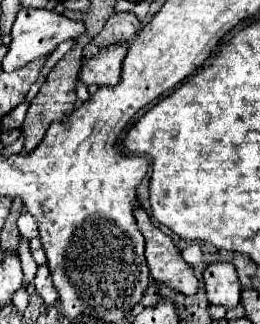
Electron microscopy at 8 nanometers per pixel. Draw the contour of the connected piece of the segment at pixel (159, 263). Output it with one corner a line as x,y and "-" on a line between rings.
140,205
134,209
134,217
146,239
146,261
152,277
182,295
194,295
198,291
198,279
192,267
182,259
172,239
152,225
148,213

